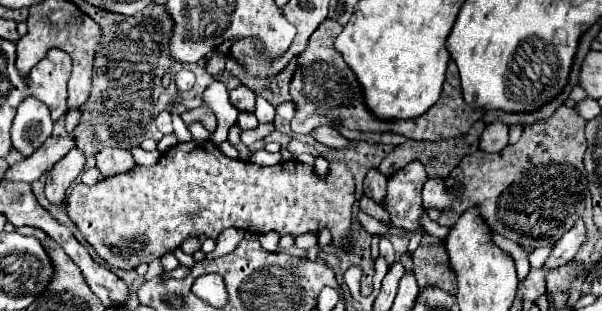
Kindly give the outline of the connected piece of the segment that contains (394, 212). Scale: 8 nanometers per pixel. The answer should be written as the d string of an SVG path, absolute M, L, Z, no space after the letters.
M410 162L388 180L388 206L384 210L390 214L392 226L408 232L420 230L418 218L426 212L422 208L422 186L426 180L428 176L420 162Z

